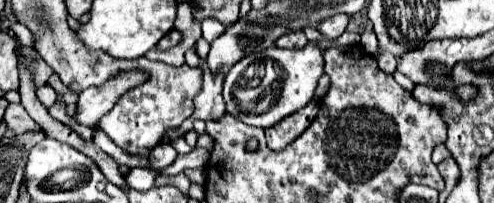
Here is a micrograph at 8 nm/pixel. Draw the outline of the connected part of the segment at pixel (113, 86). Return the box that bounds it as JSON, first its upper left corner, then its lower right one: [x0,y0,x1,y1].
[75,71,145,129]

